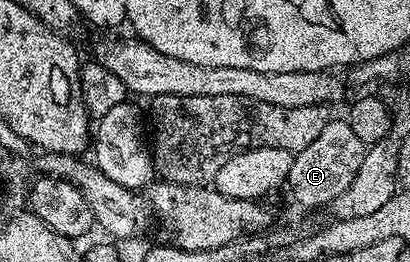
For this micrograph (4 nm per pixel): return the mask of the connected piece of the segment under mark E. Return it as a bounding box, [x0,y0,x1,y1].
[287,118,366,208]

